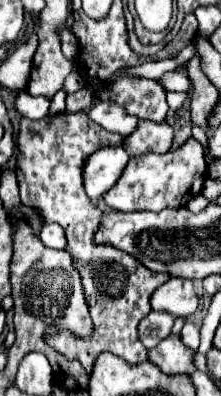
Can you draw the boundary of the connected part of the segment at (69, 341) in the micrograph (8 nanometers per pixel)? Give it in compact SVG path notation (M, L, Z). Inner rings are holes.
M63 112L51 120L23 118L17 140L17 180L21 188L21 202L39 210L45 222L57 222L63 226L67 236L67 250L75 258L75 268L79 268L79 274L83 274L83 288L85 296L89 298L89 310L93 318L93 334L89 338L73 336L69 330L57 330L45 338L49 346L61 352L65 358L79 360L89 374L93 370L95 358L101 352L113 352L129 364L147 360L149 350L137 338L137 324L151 312L149 296L171 278L167 272L151 272L135 262L133 256L127 256L109 244L95 244L93 240L95 232L99 230L101 210L95 208L83 192L81 166L83 160L95 152L95 148L121 142L123 138L99 128L99 124L95 124L85 112Z

